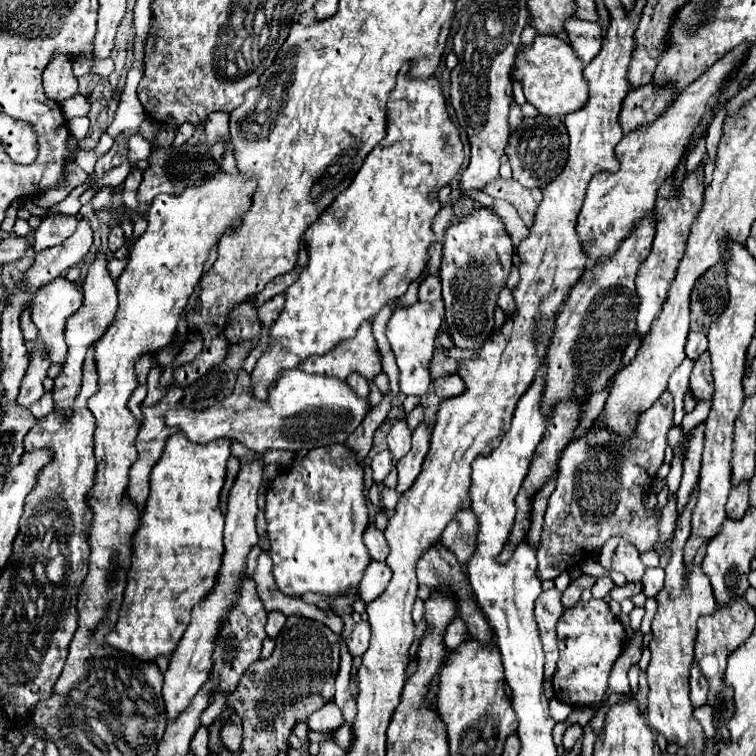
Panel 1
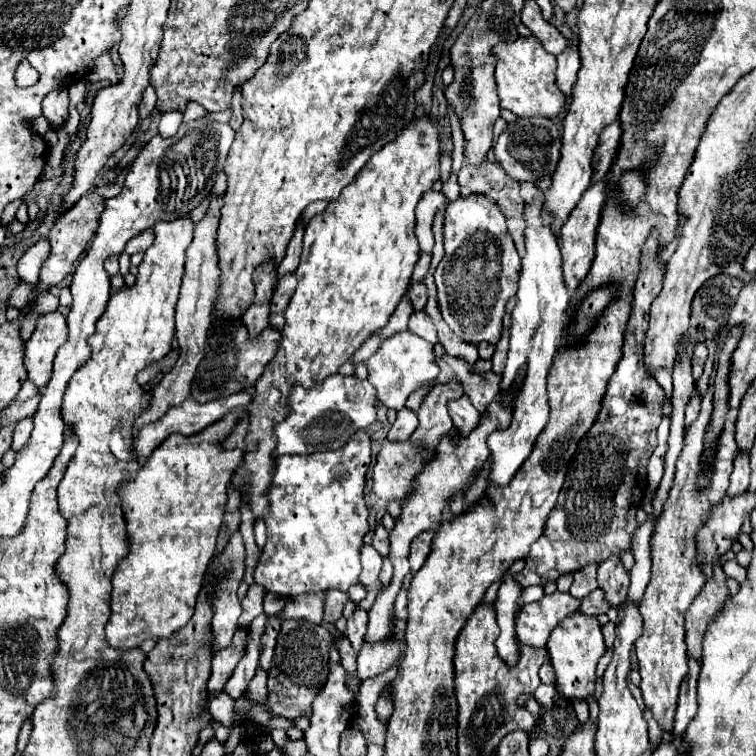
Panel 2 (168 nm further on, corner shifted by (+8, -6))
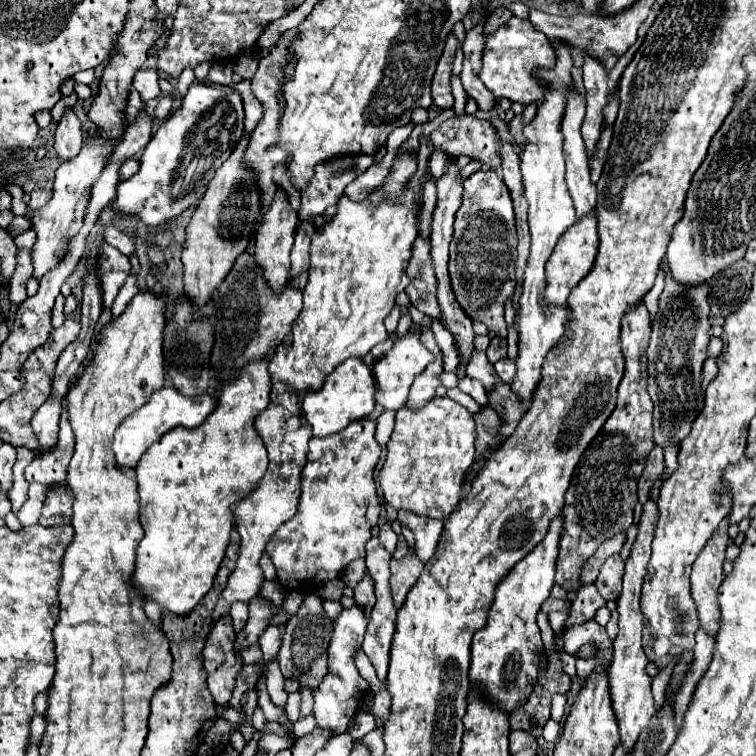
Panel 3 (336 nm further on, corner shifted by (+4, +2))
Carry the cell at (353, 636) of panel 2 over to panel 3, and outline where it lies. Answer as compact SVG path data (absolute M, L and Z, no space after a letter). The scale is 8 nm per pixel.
M364 573L364 577L358 581L358 585L354 587L354 601L366 609L366 617L368 617L368 611L370 611L372 605L376 603L376 597L374 597L374 581L372 581L372 577L368 577L366 573Z

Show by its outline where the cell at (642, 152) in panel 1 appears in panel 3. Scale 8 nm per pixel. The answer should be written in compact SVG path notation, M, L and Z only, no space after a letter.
M588 215L582 217L576 225L572 225L572 229L568 229L556 243L556 249L552 251L548 265L546 265L546 277L548 277L548 285L546 285L546 297L548 303L552 305L566 305L568 295L572 291L572 287L576 287L592 269L594 259L596 259L596 251L598 251L598 233L596 233L596 217Z

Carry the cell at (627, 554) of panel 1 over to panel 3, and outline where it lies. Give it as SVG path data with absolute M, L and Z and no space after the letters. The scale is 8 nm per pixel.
M620 555L608 557L606 563L602 565L596 581L594 581L598 593L600 593L606 601L616 601L616 597L620 595L622 575L624 575L624 561L622 561L622 557L620 557Z

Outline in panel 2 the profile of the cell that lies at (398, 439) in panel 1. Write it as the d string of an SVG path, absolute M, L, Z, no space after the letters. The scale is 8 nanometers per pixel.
M404 407L404 409L398 411L398 417L396 417L396 421L392 423L392 427L390 427L390 431L388 431L388 439L390 439L390 441L404 441L404 439L408 439L408 437L414 433L416 427L418 427L416 413Z

